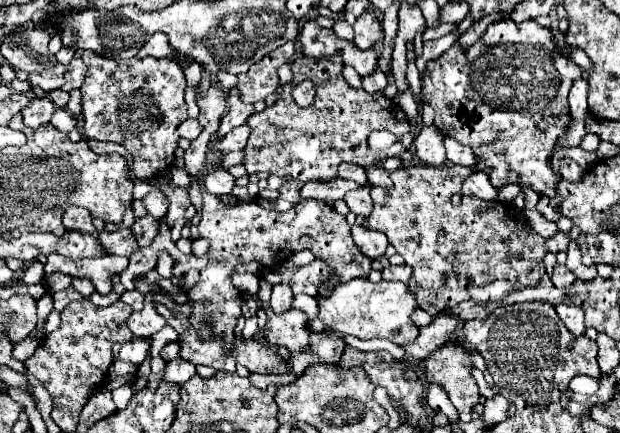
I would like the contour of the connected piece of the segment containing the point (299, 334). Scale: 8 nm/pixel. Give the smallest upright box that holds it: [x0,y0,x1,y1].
[265,310,307,352]

